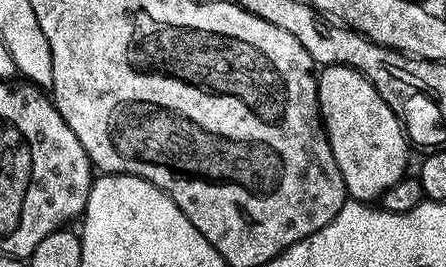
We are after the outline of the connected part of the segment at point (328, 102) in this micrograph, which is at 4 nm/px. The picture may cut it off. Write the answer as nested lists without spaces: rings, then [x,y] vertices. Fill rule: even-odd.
[[[328,65],[317,74],[317,79],[318,108],[322,110],[326,138],[330,141],[336,167],[340,167],[347,194],[355,201],[377,202],[392,183],[407,176],[406,160],[412,146],[406,130],[363,73],[346,65]]]

